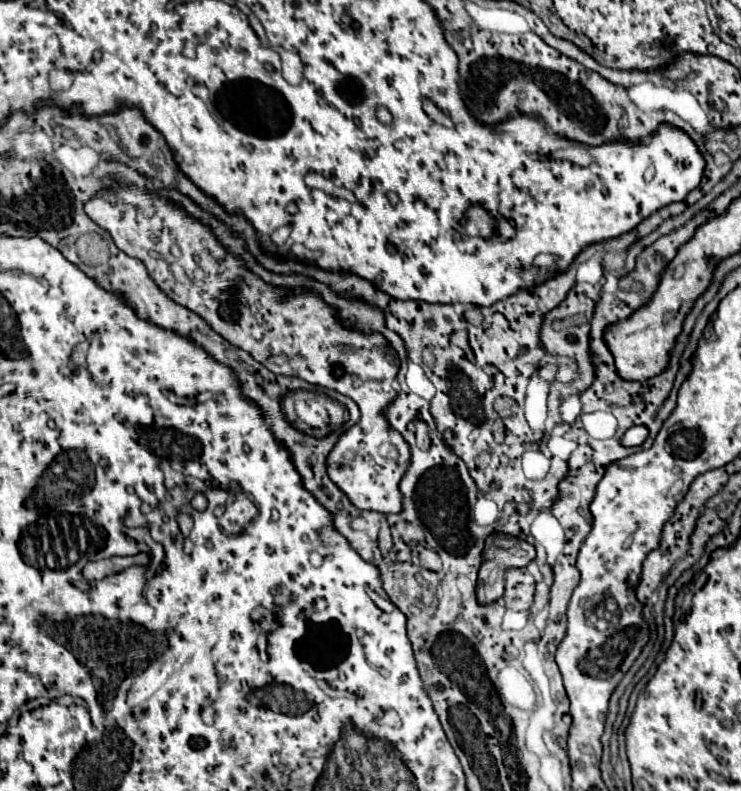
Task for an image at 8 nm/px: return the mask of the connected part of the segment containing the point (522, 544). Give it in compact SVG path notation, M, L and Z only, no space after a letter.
M494 537L494 543L488 543L484 551L484 565L478 573L478 603L488 605L492 601L502 599L504 593L504 573L510 567L526 567L536 559L536 549L528 541L504 537Z

